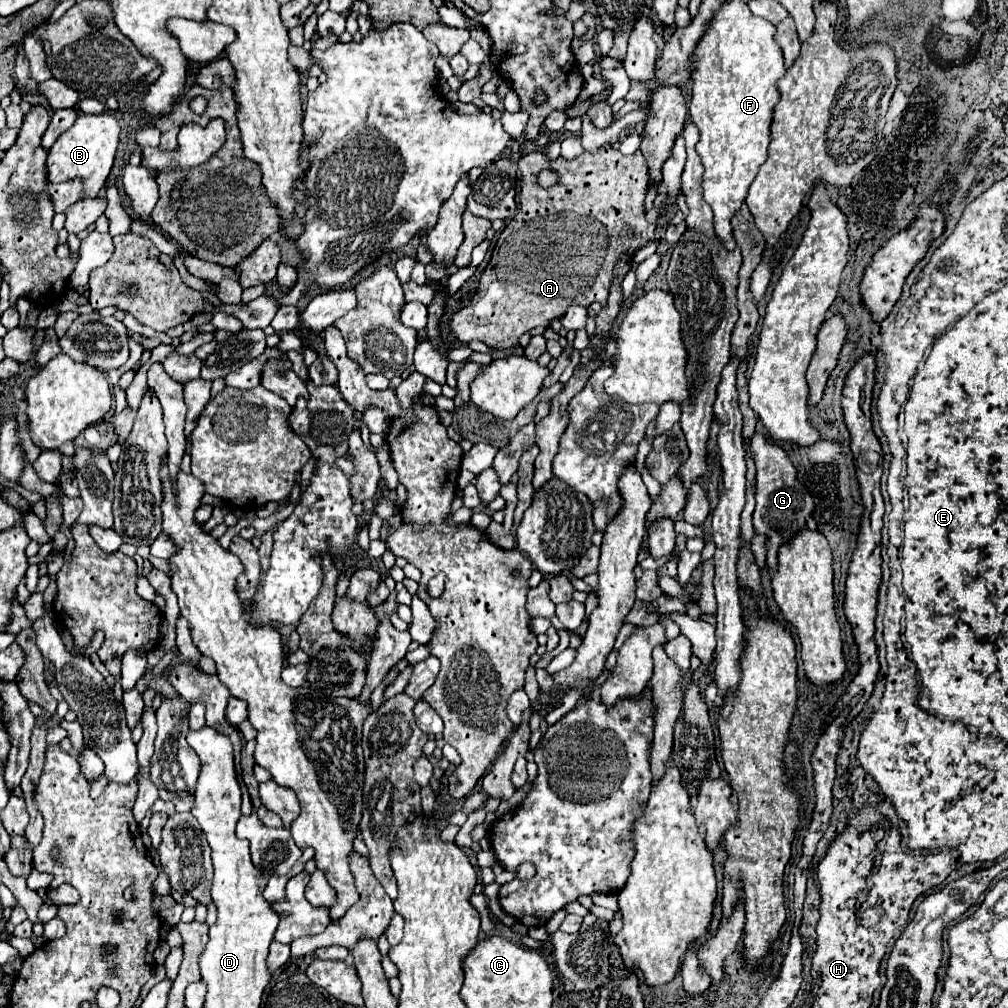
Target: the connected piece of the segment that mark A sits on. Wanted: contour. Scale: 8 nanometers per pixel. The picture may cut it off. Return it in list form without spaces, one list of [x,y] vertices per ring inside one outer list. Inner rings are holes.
[[[606,144],[598,152],[582,152],[574,160],[558,156],[550,160],[544,150],[528,152],[520,156],[518,168],[522,172],[520,210],[508,220],[500,232],[492,258],[484,268],[478,288],[474,290],[466,308],[452,316],[452,334],[462,340],[480,340],[496,350],[512,350],[518,346],[522,334],[536,326],[548,326],[550,320],[562,318],[568,306],[578,304],[588,308],[592,302],[600,302],[602,308],[608,302],[614,268],[622,254],[634,256],[640,248],[652,242],[648,234],[648,220],[644,212],[644,198],[648,192],[648,168],[640,150],[632,156],[624,156],[614,146]],[[542,168],[554,168],[560,180],[552,188],[540,188],[536,174]]]

